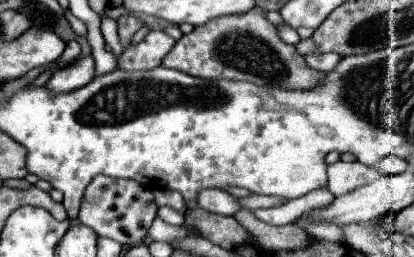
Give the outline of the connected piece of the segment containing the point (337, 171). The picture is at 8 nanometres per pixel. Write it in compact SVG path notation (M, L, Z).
M339 160L335 164L329 164L327 174L329 174L327 188L335 196L347 194L353 188L369 184L369 182L373 182L381 176L377 166L365 166L361 162L343 162L343 160Z

